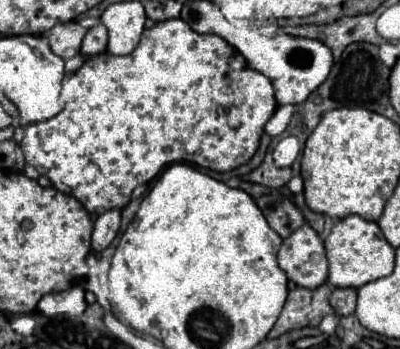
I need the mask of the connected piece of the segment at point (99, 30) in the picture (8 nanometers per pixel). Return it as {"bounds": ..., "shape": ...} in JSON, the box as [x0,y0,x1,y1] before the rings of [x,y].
{"bounds":[81,24,107,56],"shape":[[[97,24],[93,28],[89,28],[89,32],[83,38],[83,46],[81,46],[81,54],[85,56],[95,56],[105,52],[107,48],[107,30],[103,24]]]}

